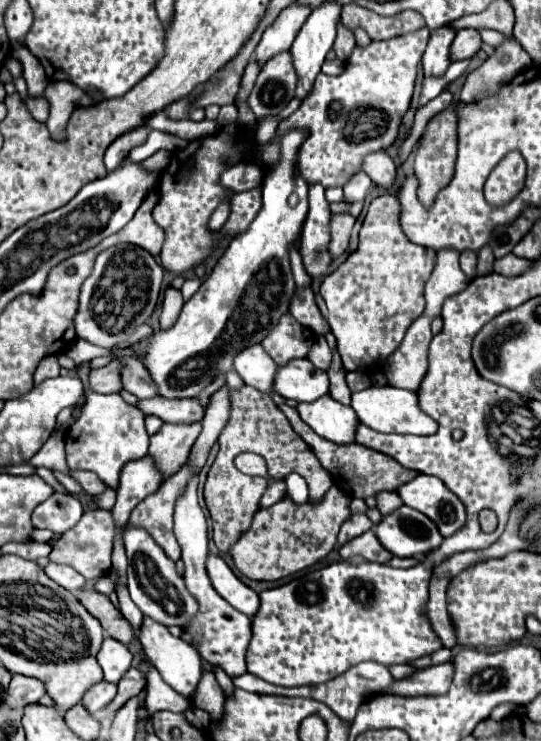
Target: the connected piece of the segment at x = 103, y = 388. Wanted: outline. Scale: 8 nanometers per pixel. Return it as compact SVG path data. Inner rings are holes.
M111 359L109 365L93 369L89 373L89 385L97 393L119 393L121 391L121 359Z

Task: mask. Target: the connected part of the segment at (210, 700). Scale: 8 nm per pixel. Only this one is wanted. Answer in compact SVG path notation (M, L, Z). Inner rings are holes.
M203 671L201 683L197 685L197 691L193 693L193 705L211 713L211 719L215 721L223 715L223 703L225 703L225 695L219 683L215 681L215 675L211 671Z

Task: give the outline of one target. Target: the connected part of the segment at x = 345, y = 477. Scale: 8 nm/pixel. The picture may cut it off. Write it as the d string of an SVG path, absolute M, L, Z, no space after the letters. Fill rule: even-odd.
M281 405L281 411L287 415L291 427L295 429L295 433L313 449L313 453L317 455L317 459L321 461L321 465L333 475L335 485L341 487L341 491L345 491L349 497L359 497L359 499L367 499L367 497L375 497L381 491L397 491L403 483L415 479L419 475L419 471L413 469L405 469L403 465L399 465L393 457L373 451L365 445L359 443L351 443L351 445L337 445L331 443L327 439L319 439L313 429L301 421L301 417L297 415L297 409L289 407L289 405Z

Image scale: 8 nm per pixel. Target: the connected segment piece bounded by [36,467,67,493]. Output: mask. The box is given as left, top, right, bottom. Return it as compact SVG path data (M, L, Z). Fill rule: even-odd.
M45 467L36 469L36 474L39 475L46 483L53 487L55 491L65 491L65 487L54 477L53 472Z

